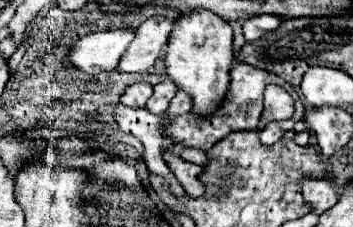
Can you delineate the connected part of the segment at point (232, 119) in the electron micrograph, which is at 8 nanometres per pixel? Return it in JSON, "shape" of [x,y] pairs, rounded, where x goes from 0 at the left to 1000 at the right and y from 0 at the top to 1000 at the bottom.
{"shape":[[[671,273],[660,291],[660,308],[654,308],[654,379],[649,379],[643,432],[637,432],[632,467],[620,476],[615,502],[603,502],[598,520],[581,520],[581,529],[558,529],[535,493],[535,502],[518,502],[518,511],[507,511],[496,529],[462,529],[462,546],[467,546],[462,590],[496,608],[518,643],[547,643],[547,652],[586,661],[586,652],[603,652],[609,626],[620,626],[637,590],[688,581],[688,573],[728,573],[728,537],[734,537],[739,476],[745,476],[745,396],[751,396],[756,370],[790,370],[796,388],[807,388],[841,441],[841,476],[853,467],[841,405],[802,344],[790,344],[790,335],[779,335],[768,317],[745,317],[739,300],[711,300],[705,282]]]}

